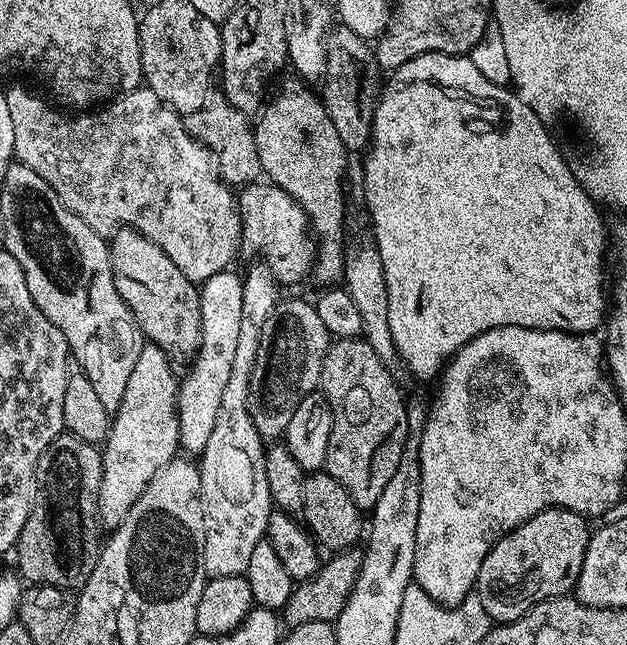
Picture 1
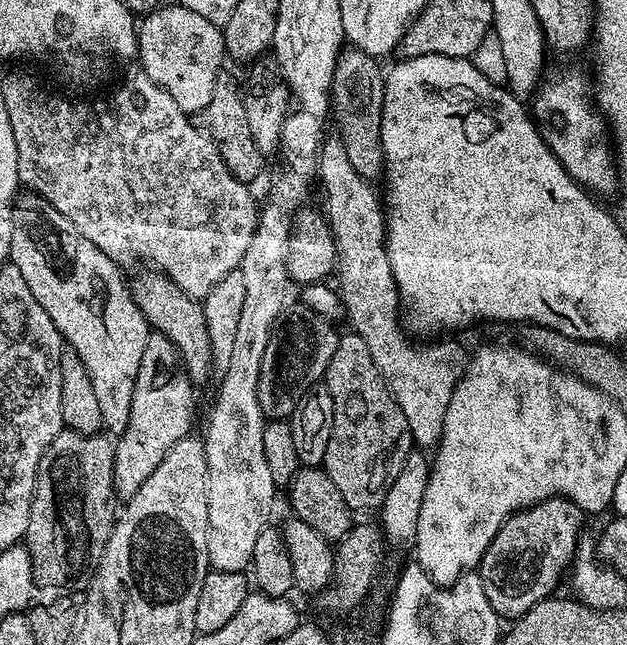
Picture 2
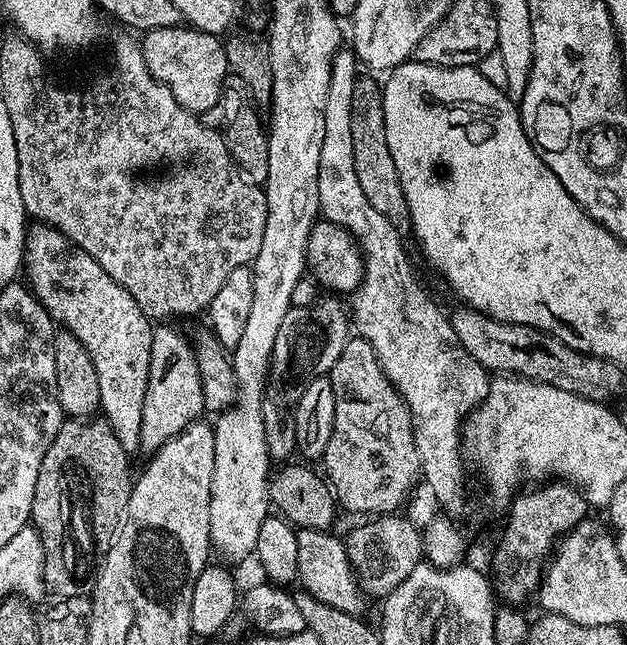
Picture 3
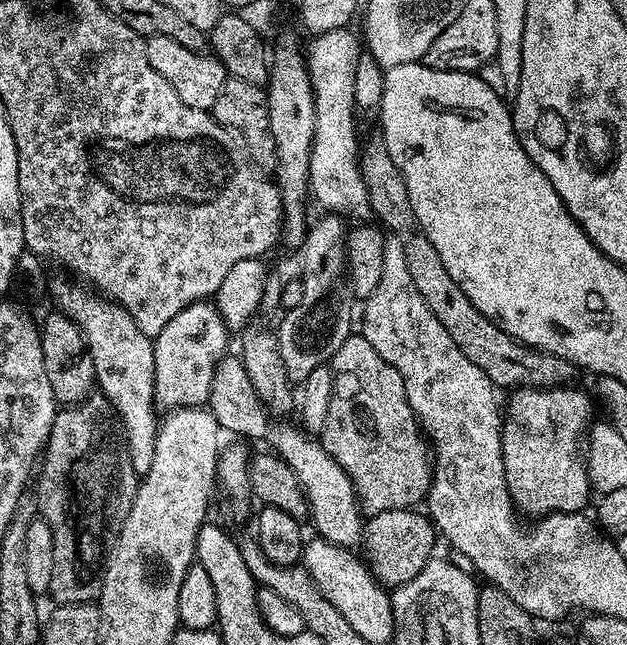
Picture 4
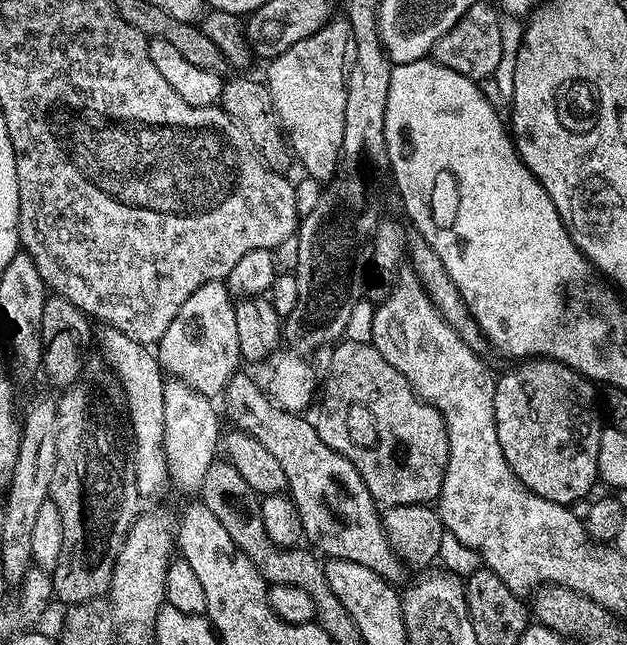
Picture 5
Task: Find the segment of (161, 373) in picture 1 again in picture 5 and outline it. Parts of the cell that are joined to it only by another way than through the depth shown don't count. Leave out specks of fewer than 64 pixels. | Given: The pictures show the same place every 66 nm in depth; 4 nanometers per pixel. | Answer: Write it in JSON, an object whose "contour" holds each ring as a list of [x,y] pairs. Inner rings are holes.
{"contour":[[[218,280],[206,282],[206,286],[194,290],[194,294],[182,302],[182,310],[178,310],[166,334],[162,334],[158,359],[169,377],[186,382],[198,390],[198,394],[216,398],[223,393],[230,378],[242,364],[236,304],[227,283]]]}

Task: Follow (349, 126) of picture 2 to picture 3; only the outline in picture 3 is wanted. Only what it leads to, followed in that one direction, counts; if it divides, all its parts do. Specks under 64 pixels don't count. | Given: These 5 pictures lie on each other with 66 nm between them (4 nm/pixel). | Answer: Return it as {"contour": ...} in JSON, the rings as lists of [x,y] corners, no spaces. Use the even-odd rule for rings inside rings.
{"contour":[[[361,75],[354,86],[352,105],[350,106],[350,139],[354,145],[354,174],[358,174],[358,183],[366,193],[370,206],[386,218],[400,233],[410,228],[410,212],[406,206],[406,194],[398,178],[398,166],[394,166],[394,154],[386,146],[386,118],[384,117],[384,97],[379,83],[371,80],[371,75]]]}

